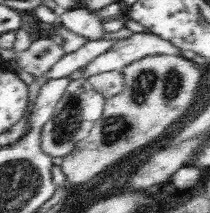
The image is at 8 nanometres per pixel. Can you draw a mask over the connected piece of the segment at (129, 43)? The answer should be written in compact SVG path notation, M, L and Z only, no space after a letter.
M152 32L134 33L130 37L116 41L106 53L96 57L84 67L72 71L67 76L70 81L76 79L90 79L94 75L108 71L118 71L139 61L142 57L153 54L167 54L182 56L180 49L174 47L169 41L162 39Z

